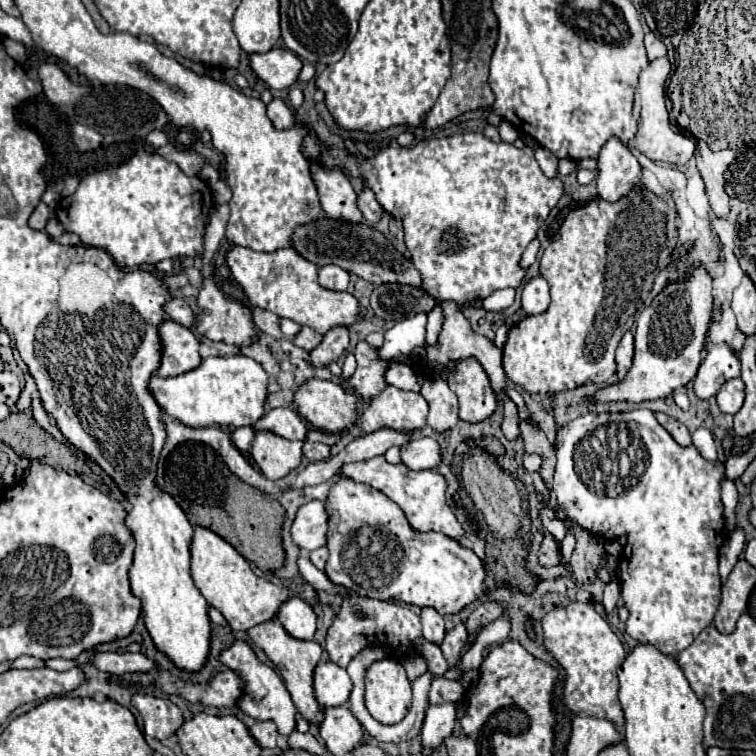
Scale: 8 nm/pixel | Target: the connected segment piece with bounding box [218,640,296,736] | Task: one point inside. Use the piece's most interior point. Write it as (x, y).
(265, 697)

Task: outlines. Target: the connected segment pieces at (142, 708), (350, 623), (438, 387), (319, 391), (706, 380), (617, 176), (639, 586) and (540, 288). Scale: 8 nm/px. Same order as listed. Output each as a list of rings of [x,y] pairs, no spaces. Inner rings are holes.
[[[134,694],[132,704],[138,708],[144,720],[144,732],[156,740],[170,738],[182,724],[182,710],[168,698],[156,698],[150,694]]]
[[[350,592],[342,598],[340,612],[334,620],[334,624],[328,628],[326,636],[326,652],[334,664],[340,668],[346,668],[348,662],[362,652],[368,646],[382,646],[390,658],[402,660],[410,654],[420,654],[420,646],[424,644],[420,616],[414,614],[408,606],[400,606],[396,602],[384,602],[384,600],[372,600],[360,594]],[[356,612],[362,612],[364,618],[356,618]]]
[[[444,380],[424,382],[420,394],[430,404],[428,426],[434,432],[446,432],[458,422],[458,400]]]
[[[310,380],[300,386],[294,402],[298,414],[322,432],[338,434],[358,420],[358,396],[336,382]]]
[[[726,342],[714,344],[694,378],[694,392],[702,400],[712,398],[718,394],[718,386],[722,386],[722,382],[736,376],[740,376],[738,354]]]
[[[612,136],[610,140],[606,140],[606,144],[598,152],[596,162],[598,162],[598,178],[596,178],[598,194],[602,198],[606,198],[608,202],[616,202],[624,194],[628,194],[632,186],[640,184],[640,164],[638,164],[634,154],[628,150],[628,146],[620,138]]]
[[[630,410],[630,412],[618,412],[618,414],[586,414],[580,416],[572,422],[568,422],[566,426],[562,426],[556,434],[556,454],[558,454],[558,464],[556,464],[556,472],[554,472],[554,492],[558,496],[558,506],[566,512],[566,516],[570,516],[572,522],[580,524],[584,530],[588,530],[590,534],[598,534],[604,540],[616,540],[618,536],[626,536],[628,542],[622,550],[620,562],[618,562],[618,580],[620,580],[620,588],[622,588],[622,598],[624,604],[630,612],[630,618],[626,620],[626,632],[642,642],[642,644],[652,644],[656,646],[662,654],[678,654],[680,650],[684,650],[686,646],[692,644],[692,640],[706,628],[712,624],[718,602],[720,602],[720,576],[718,576],[718,548],[724,542],[724,506],[720,500],[720,482],[724,478],[724,464],[720,460],[710,462],[706,458],[702,458],[702,454],[690,446],[690,448],[682,448],[674,442],[674,438],[658,424],[658,420],[654,418],[652,410]]]
[[[536,276],[524,284],[522,292],[522,308],[528,316],[538,316],[546,312],[550,306],[550,292],[548,282],[542,276]]]

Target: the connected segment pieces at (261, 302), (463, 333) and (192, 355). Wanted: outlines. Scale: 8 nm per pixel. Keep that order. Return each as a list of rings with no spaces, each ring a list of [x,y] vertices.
[[[234,246],[226,254],[226,266],[234,280],[242,286],[252,306],[268,312],[276,312],[280,318],[290,318],[302,326],[310,326],[320,334],[336,326],[350,328],[362,320],[360,302],[350,292],[332,292],[318,284],[318,266],[306,262],[292,248],[280,248],[274,252],[256,252],[250,248]]]
[[[444,302],[444,310],[446,310],[446,322],[442,326],[442,334],[440,334],[440,344],[438,344],[438,350],[428,350],[428,362],[432,366],[440,364],[448,364],[450,360],[464,360],[464,358],[476,358],[480,362],[480,366],[486,370],[490,382],[492,382],[492,388],[496,392],[502,392],[506,388],[506,382],[504,382],[504,368],[502,368],[502,350],[498,350],[488,338],[484,336],[478,336],[472,332],[470,328],[470,322],[462,316],[460,308],[454,306],[452,302]]]
[[[172,320],[160,326],[160,338],[164,344],[162,364],[156,370],[158,376],[178,376],[200,366],[202,358],[198,354],[200,340],[192,334],[190,328],[184,328]]]

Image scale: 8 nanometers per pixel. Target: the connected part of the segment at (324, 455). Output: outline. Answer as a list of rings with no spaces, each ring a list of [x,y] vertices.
[[[306,442],[306,444],[304,444],[304,456],[306,456],[310,462],[320,462],[320,460],[328,460],[332,454],[330,454],[330,446],[326,446],[326,444]]]

